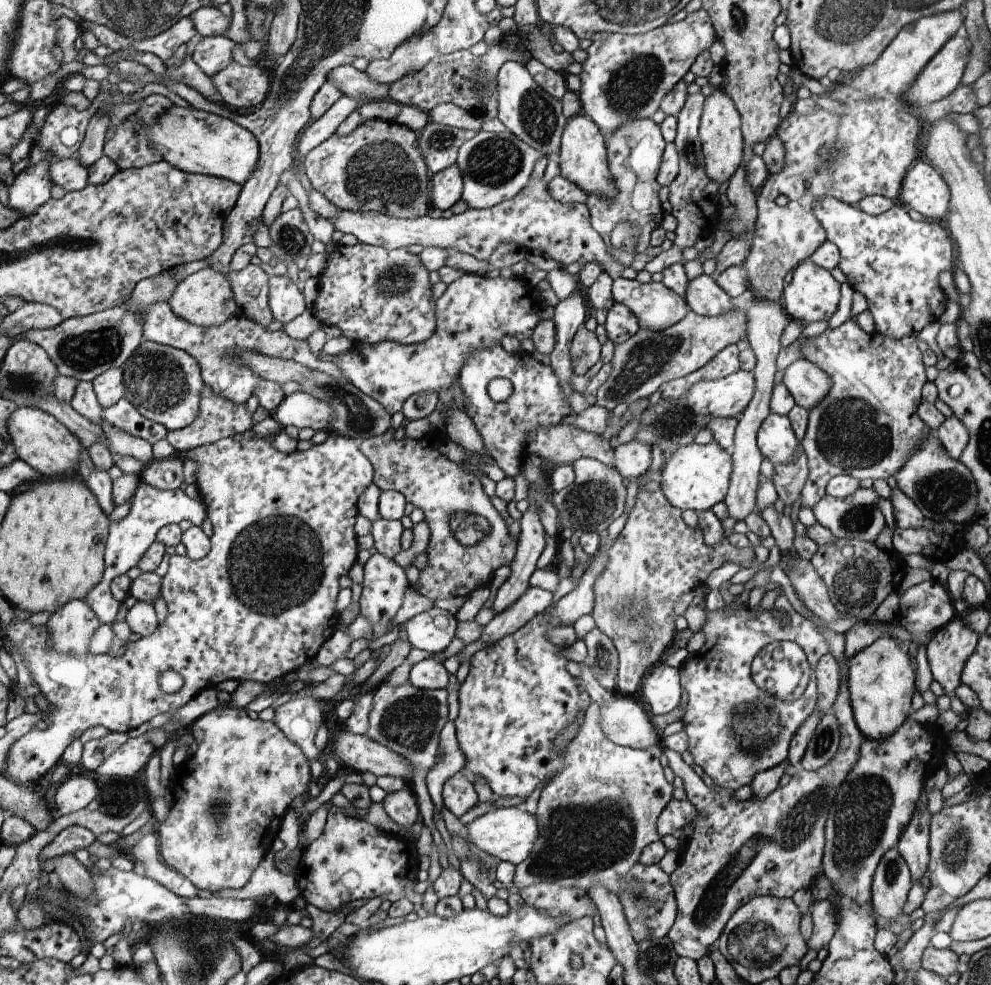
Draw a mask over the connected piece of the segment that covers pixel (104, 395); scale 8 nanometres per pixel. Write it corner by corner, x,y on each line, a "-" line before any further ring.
113,367
92,381
94,393
102,409
114,407
125,396
124,375
122,367

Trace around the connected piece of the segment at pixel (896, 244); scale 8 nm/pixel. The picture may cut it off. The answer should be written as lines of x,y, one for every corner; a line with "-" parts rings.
821,197
813,205
813,210
814,217
818,218
827,233
827,241
832,242
840,252
839,268
846,275
847,284
865,296
879,335
892,339
915,336
928,324
940,319
948,298
938,284
938,274
952,272
952,264
956,262
953,241
942,222
915,222
898,204
883,214
870,215
856,205
848,205
831,197

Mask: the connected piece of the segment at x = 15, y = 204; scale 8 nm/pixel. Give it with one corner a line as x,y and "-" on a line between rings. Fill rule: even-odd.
44,160
34,162
26,167
18,176
14,177
14,183
9,189
8,209
20,214
21,219
31,218
41,208
49,203
50,176
48,176
48,164

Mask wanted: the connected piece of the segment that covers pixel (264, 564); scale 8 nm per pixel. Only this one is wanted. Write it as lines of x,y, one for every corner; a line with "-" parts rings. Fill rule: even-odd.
330,433
327,440
320,445
314,445
310,450
306,450
304,452
300,452
295,450
294,452
290,452
290,454
280,454
274,446
272,446
272,438
250,438
250,440
242,440
242,442
238,442
238,440
234,440
232,437
225,437
221,440
218,440
217,443
213,443
210,445
205,445
195,449
194,451
189,451
186,453
185,459
191,459
198,464
199,472
197,479
197,486
201,495
201,501
206,504
206,510
208,513
207,519
210,520
211,526
213,527
213,534
210,536
211,538
211,548
209,554
202,559
190,559
188,556
180,557
180,556
172,556
170,559
170,568
166,576
163,577
163,582
161,584
161,595
160,598
166,602
167,605
167,618
159,624
155,633
151,636
140,638
140,640
136,640
136,642
129,642
127,646
125,646
125,653
121,656
111,656
109,653
103,653
100,655
94,655
93,653
85,653
85,654
68,654
62,653
61,651
57,651
55,649
55,644
53,643
52,637
50,635
49,629
46,625
44,626
34,626
34,624
30,624
28,620
19,620
13,619
10,624
6,626
6,631
4,633
4,639
7,639
10,642
10,649
6,647
6,649
10,653
21,654
22,660
26,663
26,668
30,673
30,678
34,681
34,684
40,688
40,693
48,699
50,703
50,708
52,709
52,718
53,722
50,722
50,726
46,728
46,730
40,730
38,728
33,729
31,732
24,734
20,740
18,740
8,752
7,765
8,769
4,776
8,776
8,780
12,780
16,784
24,785
27,782
32,784
37,784
43,780
43,777
51,770
55,769
59,763
61,763
62,754
66,751
66,748
74,740
80,739
82,734
88,730
89,728
93,728
97,725
103,726
107,728
109,732
117,731
124,733
133,733
136,734
141,726
145,723
148,723
151,719
154,719
157,715
168,713
170,709
176,710
176,708
184,707
194,696
197,696
202,690
208,689
210,686
218,686
221,683
225,683
226,680
238,680
241,681
254,681
260,683
270,684
270,682
274,682
276,678
280,678
280,676
284,676
284,674
290,671
299,671
300,667
304,664
310,663
315,657
317,653
321,651
321,648
328,642
328,638
332,638
334,635
334,630
336,628
340,628
338,625
338,616
336,616
336,596
338,596
338,592
340,592
340,580
349,574
349,571
354,566
354,562
356,562
356,550
358,550
358,546
356,546
356,536
354,536
354,520
356,520
356,514
360,510
356,510
356,502
360,502
361,496
365,493
365,491
373,485
373,464
370,462
369,458
365,456
364,451
360,448
361,440
350,439
349,437
339,436
336,434
-
173,670
176,671
182,678
184,679
184,686
175,694
166,694
164,693
159,686
159,677
162,675
164,671

